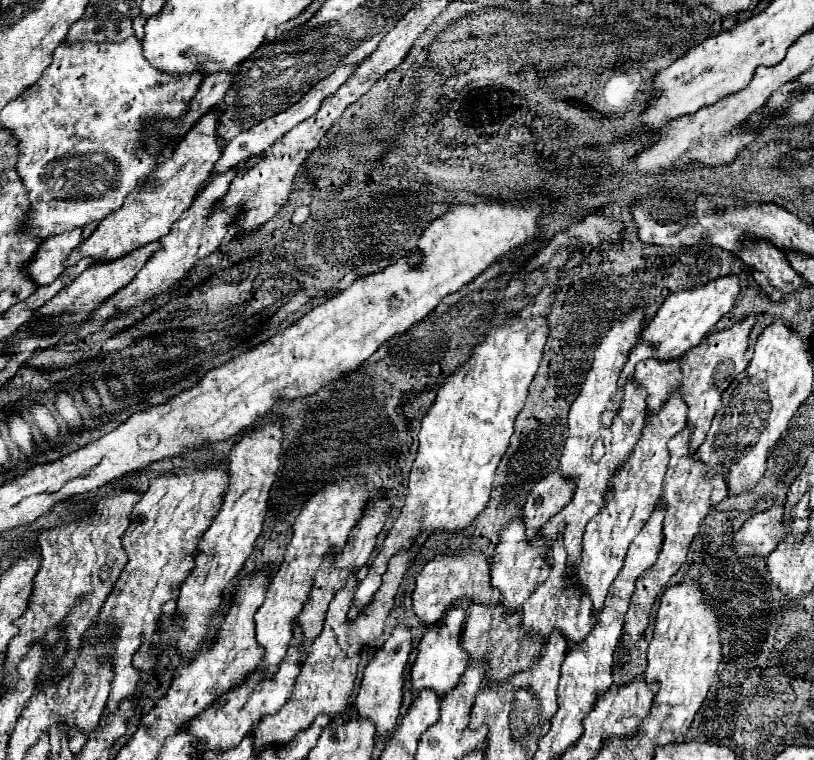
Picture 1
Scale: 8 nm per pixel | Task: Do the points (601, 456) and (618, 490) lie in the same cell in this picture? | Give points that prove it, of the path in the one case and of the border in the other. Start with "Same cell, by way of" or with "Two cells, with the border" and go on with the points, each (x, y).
Two cells, with the border (600, 511), (606, 503), (605, 495), (610, 478), (617, 472), (619, 467), (622, 467), (623, 461), (626, 461), (631, 453)

